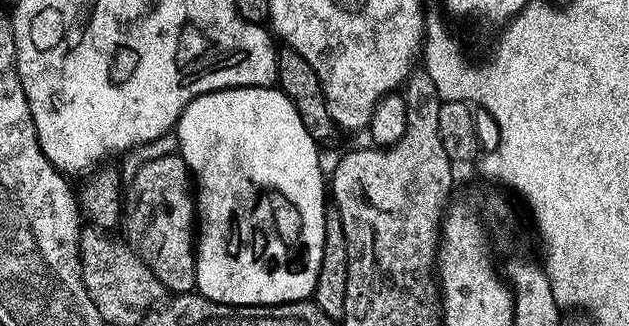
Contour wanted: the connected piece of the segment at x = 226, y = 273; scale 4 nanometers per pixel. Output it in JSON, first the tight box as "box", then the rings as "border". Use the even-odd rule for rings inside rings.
{"box":[176,85,328,305],"border":[[[244,85],[241,89],[217,89],[215,93],[205,93],[197,97],[178,118],[176,129],[178,128],[178,145],[180,156],[186,161],[191,174],[196,178],[196,260],[194,270],[198,280],[196,289],[203,297],[209,301],[219,301],[221,305],[285,305],[287,301],[304,301],[313,294],[316,287],[316,275],[320,271],[320,259],[322,258],[322,248],[324,247],[324,223],[326,222],[326,211],[328,208],[328,185],[322,181],[322,161],[318,158],[319,142],[315,141],[314,136],[304,127],[304,123],[293,103],[288,99],[288,95],[283,93],[278,87],[263,87],[261,85]]]}

